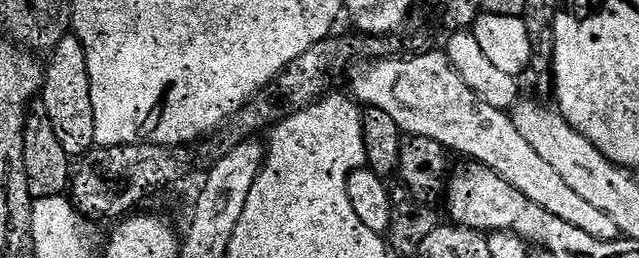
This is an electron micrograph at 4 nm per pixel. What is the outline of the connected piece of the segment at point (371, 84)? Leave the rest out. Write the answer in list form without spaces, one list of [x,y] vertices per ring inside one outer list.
[[[446,53],[415,54],[412,58],[399,57],[371,60],[358,67],[360,70],[351,78],[352,91],[350,90],[356,103],[389,112],[389,117],[398,124],[404,135],[429,136],[429,140],[437,140],[452,155],[464,154],[464,159],[487,166],[493,172],[500,174],[510,186],[517,188],[517,192],[533,200],[533,204],[565,220],[565,224],[573,224],[573,228],[581,228],[581,232],[589,232],[589,236],[597,240],[613,242],[620,237],[617,224],[613,224],[611,217],[605,216],[605,212],[598,210],[595,205],[581,200],[581,196],[577,196],[577,192],[573,192],[573,188],[569,188],[569,184],[561,180],[561,175],[542,156],[537,156],[537,151],[523,139],[521,132],[517,132],[510,113],[493,108],[478,98],[473,88],[469,88],[465,80],[461,80],[454,64],[447,59]]]

